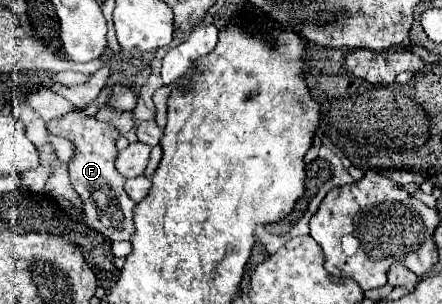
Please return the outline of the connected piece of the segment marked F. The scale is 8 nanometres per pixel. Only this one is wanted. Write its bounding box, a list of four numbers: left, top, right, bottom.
[46,110,134,240]

